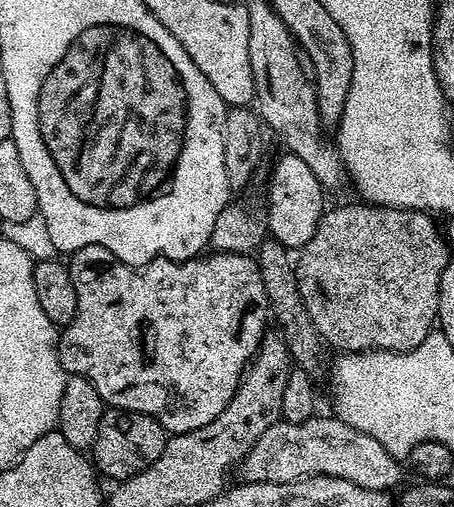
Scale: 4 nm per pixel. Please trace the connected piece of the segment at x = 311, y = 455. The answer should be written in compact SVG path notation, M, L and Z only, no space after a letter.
M314 417L302 423L286 423L284 421L271 425L263 437L239 464L241 479L246 483L294 483L296 479L310 479L313 475L330 475L351 481L363 489L375 489L376 491L389 491L401 479L401 467L398 456L393 455L375 437L367 433L359 433L351 425L347 425L343 420L336 417L330 419L320 419Z

